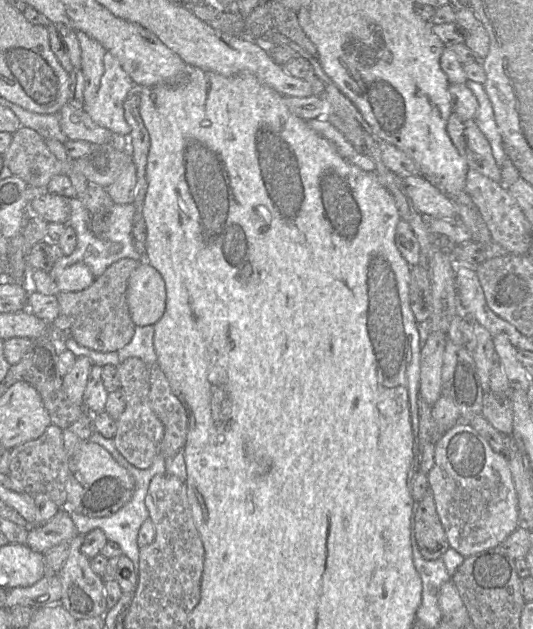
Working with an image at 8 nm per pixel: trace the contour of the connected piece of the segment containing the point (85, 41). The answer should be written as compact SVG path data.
M75 31L81 51L81 71L84 78L83 101L87 104L93 100L99 89L104 72L103 57L105 48L82 31Z

